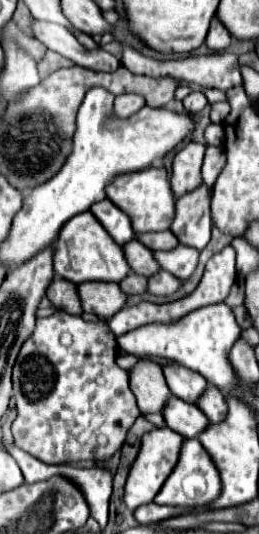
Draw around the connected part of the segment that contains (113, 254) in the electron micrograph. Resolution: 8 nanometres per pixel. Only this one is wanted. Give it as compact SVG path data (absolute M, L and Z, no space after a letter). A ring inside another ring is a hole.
M89 211L75 215L61 229L61 235L53 243L53 269L55 269L55 275L59 275L75 285L81 285L85 281L121 283L125 279L125 275L131 273L123 247L111 239L111 235L105 231L105 227Z

